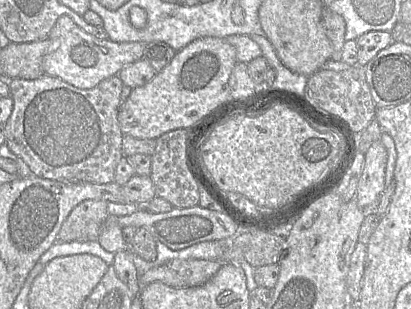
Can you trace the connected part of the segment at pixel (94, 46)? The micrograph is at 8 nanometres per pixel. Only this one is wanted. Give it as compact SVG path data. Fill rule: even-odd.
M67 16L59 17L48 39L51 42L51 51L43 58L44 73L80 89L91 89L101 81L118 75L121 69L141 59L146 47L143 42L98 39L83 31Z

